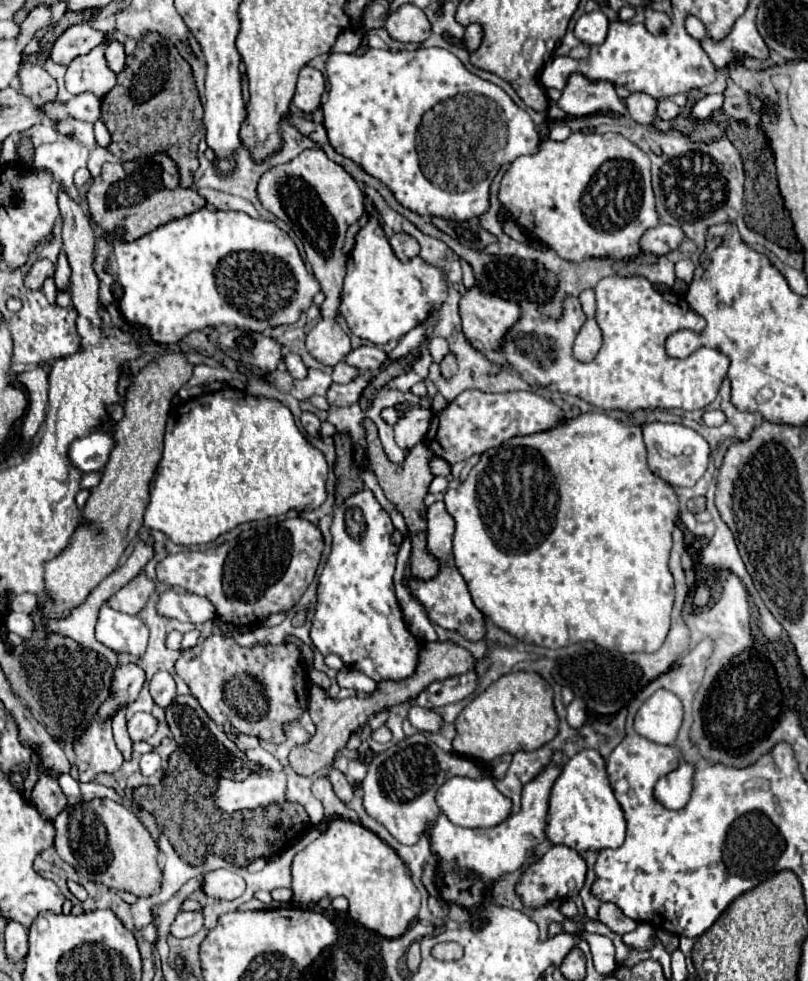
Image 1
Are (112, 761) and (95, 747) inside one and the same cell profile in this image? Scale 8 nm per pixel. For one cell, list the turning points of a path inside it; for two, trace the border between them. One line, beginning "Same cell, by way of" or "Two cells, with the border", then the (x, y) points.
Same cell, by way of (104, 756)

